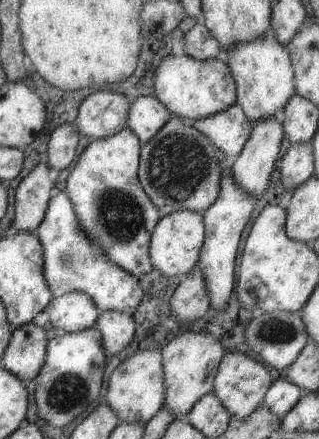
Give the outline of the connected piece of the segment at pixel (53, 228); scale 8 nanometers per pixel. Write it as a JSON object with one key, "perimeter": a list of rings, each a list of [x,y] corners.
{"perimeter":[[[53,192],[42,223],[33,233],[42,245],[44,280],[53,298],[68,292],[81,292],[90,297],[99,312],[132,312],[134,307],[138,307],[142,300],[138,279],[110,262],[87,238],[86,233],[79,227],[72,203],[64,192]]]}

